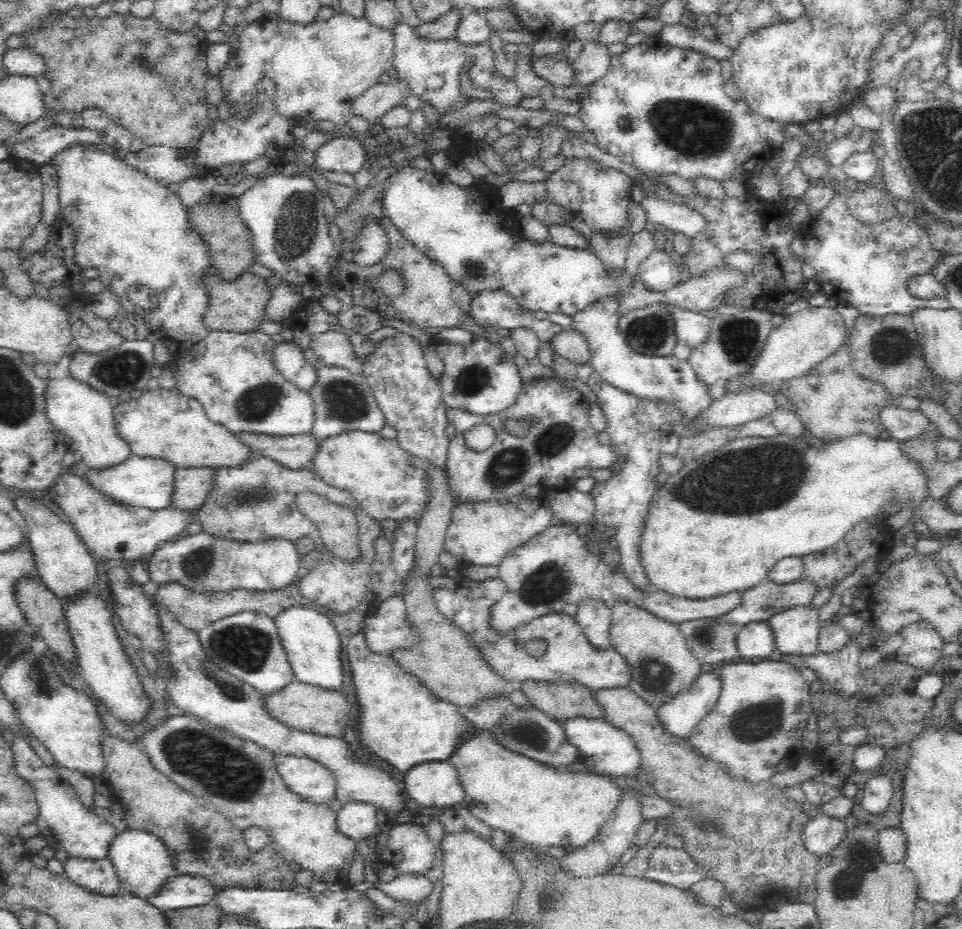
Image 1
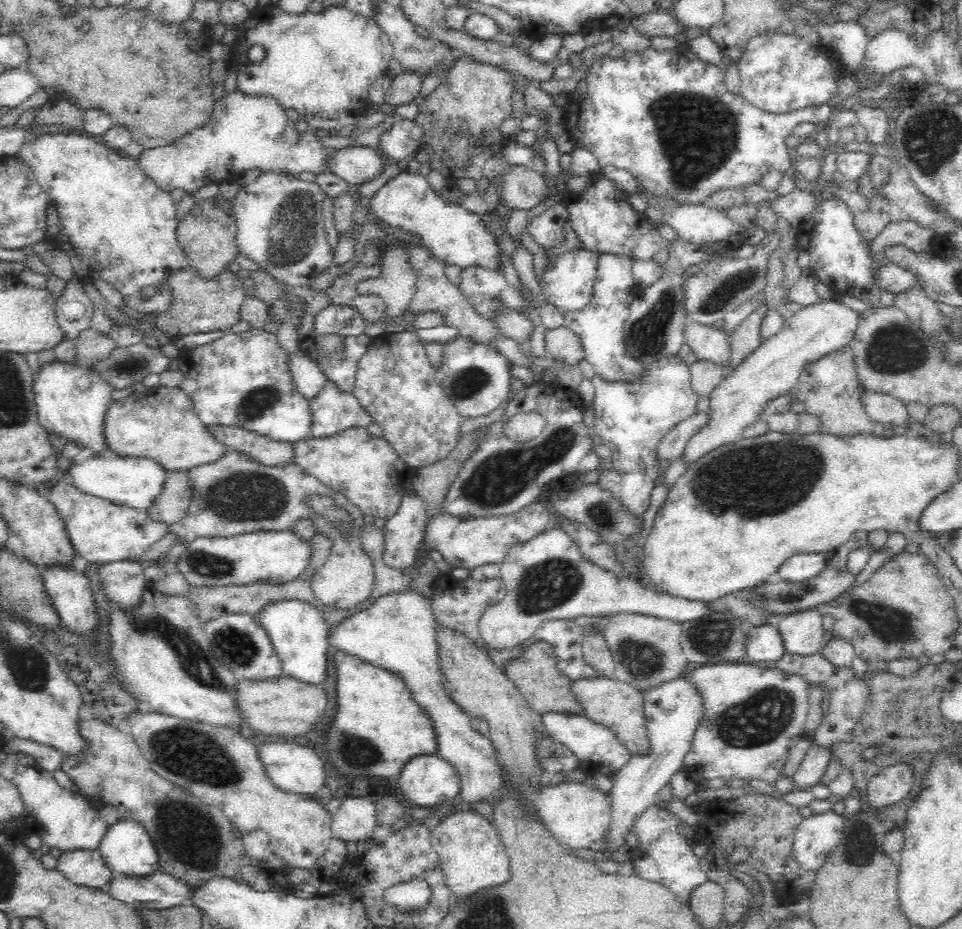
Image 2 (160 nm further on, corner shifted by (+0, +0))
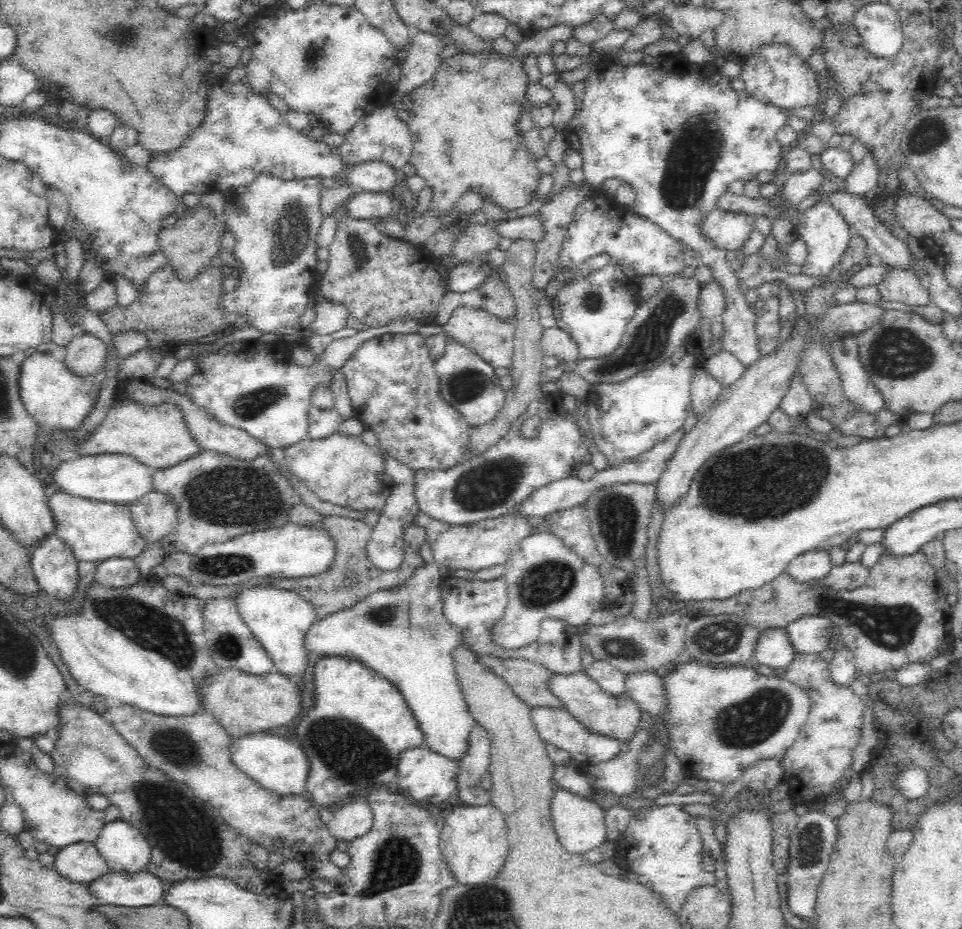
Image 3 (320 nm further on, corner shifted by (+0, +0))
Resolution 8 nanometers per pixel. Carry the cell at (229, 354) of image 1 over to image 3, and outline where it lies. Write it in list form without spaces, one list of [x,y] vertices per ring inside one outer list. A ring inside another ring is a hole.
[[[406,316],[406,318],[393,319],[388,325],[357,331],[354,336],[331,342],[324,354],[316,359],[312,365],[306,367],[294,363],[291,354],[286,353],[285,344],[281,341],[271,344],[264,342],[264,340],[228,342],[217,351],[196,358],[197,371],[188,378],[184,394],[192,399],[196,408],[202,408],[214,421],[242,429],[271,447],[284,448],[309,438],[310,391],[316,383],[324,383],[324,385],[329,386],[329,378],[332,376],[332,372],[336,374],[337,368],[342,369],[342,366],[350,360],[350,356],[366,340],[387,333],[419,333],[416,329],[418,324],[419,321]]]

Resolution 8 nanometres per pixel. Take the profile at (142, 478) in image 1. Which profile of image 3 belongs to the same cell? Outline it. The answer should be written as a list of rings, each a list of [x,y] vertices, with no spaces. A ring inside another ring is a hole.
[[[127,454],[78,455],[52,470],[52,480],[66,493],[90,500],[132,505],[154,491],[154,469]]]

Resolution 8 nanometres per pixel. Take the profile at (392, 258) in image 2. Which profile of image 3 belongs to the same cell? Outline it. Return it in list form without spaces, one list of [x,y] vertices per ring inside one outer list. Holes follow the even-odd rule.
[[[458,53],[441,62],[438,72],[436,72],[431,81],[426,82],[426,84],[422,84],[420,88],[410,92],[408,98],[412,101],[412,108],[409,112],[409,119],[406,121],[413,139],[413,152],[410,158],[410,164],[412,164],[416,169],[416,177],[426,180],[427,187],[432,190],[432,203],[430,205],[430,209],[426,213],[417,216],[409,224],[404,224],[404,230],[402,231],[400,239],[408,245],[409,250],[414,250],[414,248],[416,248],[416,250],[418,248],[424,249],[428,238],[430,238],[436,230],[440,230],[440,227],[442,226],[442,222],[439,217],[454,211],[454,209],[459,206],[460,196],[465,194],[466,191],[476,191],[482,199],[489,197],[494,205],[500,206],[504,211],[523,208],[524,206],[530,205],[530,202],[533,202],[536,199],[536,196],[538,196],[539,181],[541,180],[542,174],[536,165],[532,163],[533,156],[528,154],[525,150],[526,145],[522,142],[521,133],[519,132],[518,127],[516,127],[516,122],[518,122],[522,112],[522,104],[526,101],[525,92],[529,83],[528,75],[523,69],[523,64],[520,63],[520,58],[517,58],[516,56],[503,56],[498,53]]]

